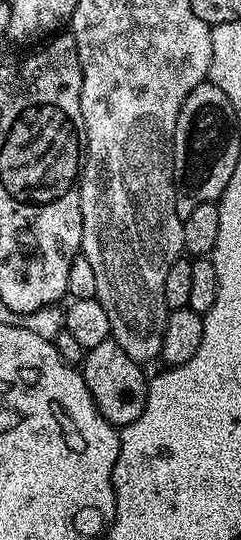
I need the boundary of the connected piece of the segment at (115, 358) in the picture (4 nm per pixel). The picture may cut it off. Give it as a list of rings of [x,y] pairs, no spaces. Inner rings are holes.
[[[110,340],[97,344],[97,348],[86,351],[81,363],[81,373],[101,416],[110,426],[122,428],[133,424],[137,416],[141,416],[141,408],[145,408],[148,375],[143,375],[144,367],[129,356],[125,356],[125,348]]]

